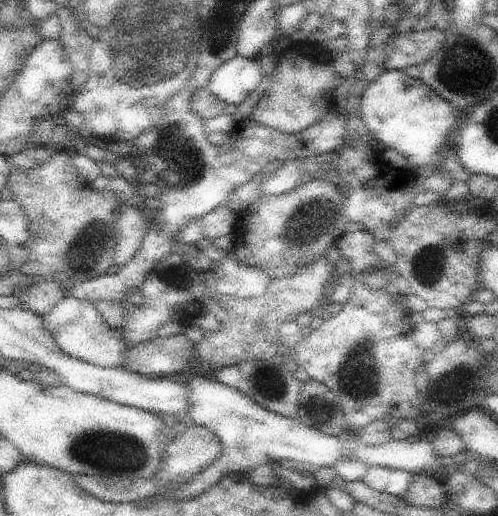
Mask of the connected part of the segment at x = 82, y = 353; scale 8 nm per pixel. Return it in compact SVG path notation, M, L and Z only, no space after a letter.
M66 297L43 317L60 349L68 355L105 368L122 368L129 350L124 334L113 328L92 302Z

